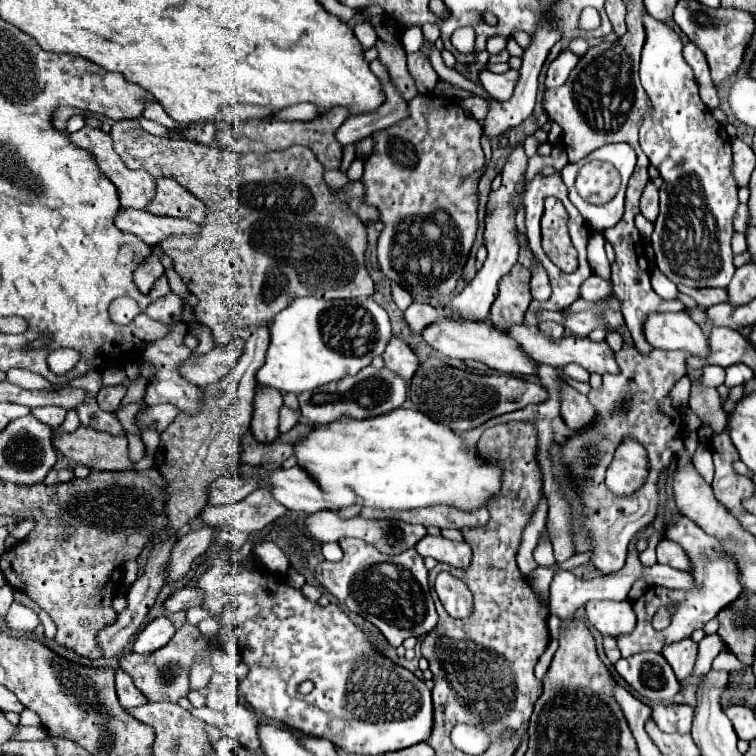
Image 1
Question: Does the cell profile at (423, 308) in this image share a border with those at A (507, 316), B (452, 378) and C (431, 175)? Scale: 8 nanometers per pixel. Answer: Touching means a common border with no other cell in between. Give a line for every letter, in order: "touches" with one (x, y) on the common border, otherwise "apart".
A: apart
B: apart
C: touches (422, 300)

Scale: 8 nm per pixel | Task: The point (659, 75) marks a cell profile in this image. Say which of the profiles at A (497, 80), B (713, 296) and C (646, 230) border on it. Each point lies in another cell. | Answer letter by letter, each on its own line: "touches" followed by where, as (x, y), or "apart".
A: apart
B: touches (702, 287)
C: touches (652, 233)

